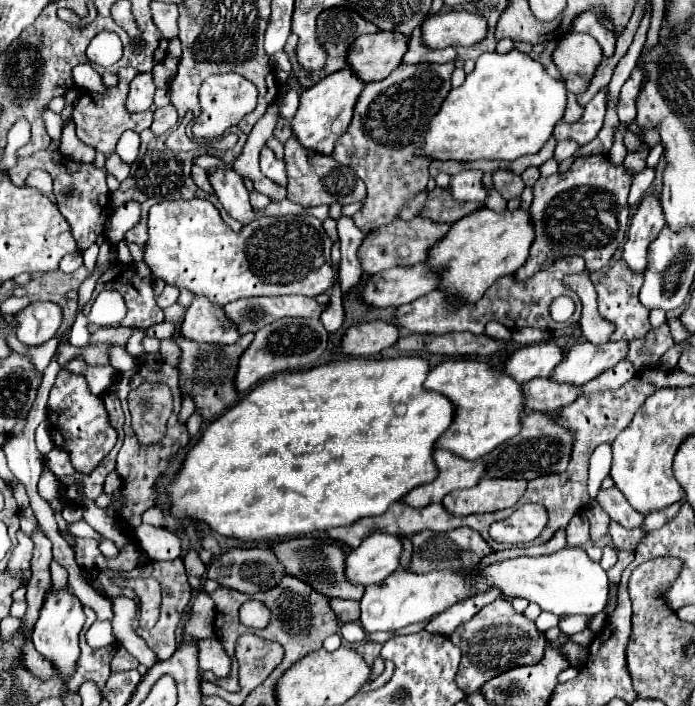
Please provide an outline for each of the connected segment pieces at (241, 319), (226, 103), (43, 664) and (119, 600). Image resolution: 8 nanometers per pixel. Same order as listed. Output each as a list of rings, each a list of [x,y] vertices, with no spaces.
[[[303,295],[283,297],[247,297],[231,301],[223,307],[227,319],[237,327],[239,335],[255,333],[257,329],[283,317],[319,319],[321,307],[315,299]]]
[[[225,73],[225,75],[211,75],[203,81],[199,89],[199,101],[201,101],[201,115],[197,117],[193,125],[193,133],[201,139],[215,139],[221,137],[223,131],[231,125],[237,125],[247,113],[251,113],[257,107],[257,87],[243,79],[237,73]]]
[[[27,641],[27,645],[23,647],[23,663],[25,663],[25,667],[27,667],[33,675],[37,675],[37,677],[43,679],[43,681],[53,677],[51,663],[47,663],[47,659],[43,659],[43,657],[35,651],[35,647],[33,647],[31,641]]]
[[[109,597],[113,603],[113,635],[119,645],[133,653],[140,664],[151,668],[157,661],[155,653],[147,646],[146,642],[136,635],[133,630],[133,619],[137,617],[137,603],[129,597]]]

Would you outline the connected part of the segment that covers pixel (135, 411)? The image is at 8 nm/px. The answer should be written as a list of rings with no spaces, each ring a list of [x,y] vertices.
[[[143,383],[128,395],[132,428],[139,441],[157,443],[165,433],[165,423],[173,413],[173,395],[167,387]]]

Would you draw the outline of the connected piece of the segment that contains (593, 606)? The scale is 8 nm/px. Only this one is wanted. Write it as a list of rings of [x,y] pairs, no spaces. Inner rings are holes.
[[[565,547],[545,557],[517,557],[499,563],[491,563],[479,571],[431,571],[417,575],[397,569],[383,583],[365,589],[361,599],[361,625],[367,633],[373,631],[397,631],[411,623],[427,621],[459,601],[485,593],[491,587],[499,587],[505,599],[527,599],[537,603],[543,611],[561,615],[595,615],[605,608],[609,579],[607,572],[579,547]]]

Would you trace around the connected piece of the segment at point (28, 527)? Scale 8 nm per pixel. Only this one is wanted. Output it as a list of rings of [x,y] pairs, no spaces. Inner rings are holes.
[[[31,507],[23,509],[23,511],[21,511],[21,529],[23,529],[23,533],[31,537],[31,535],[35,533],[35,527],[37,527],[37,519],[35,519]]]

